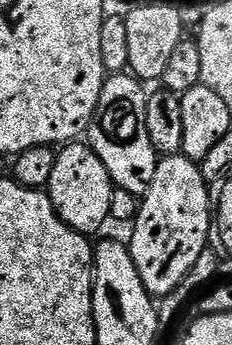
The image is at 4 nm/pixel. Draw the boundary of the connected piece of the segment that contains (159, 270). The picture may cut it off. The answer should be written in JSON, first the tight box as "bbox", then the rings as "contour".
{"bbox":[128,154,212,299],"contour":[[[168,154],[158,159],[158,167],[152,176],[152,184],[148,184],[148,192],[141,199],[138,214],[132,223],[128,245],[130,255],[136,264],[136,272],[140,280],[144,280],[144,288],[155,299],[166,298],[181,284],[191,272],[196,260],[204,252],[209,238],[212,238],[212,190],[206,177],[202,175],[202,167],[187,158],[185,154]]]}

